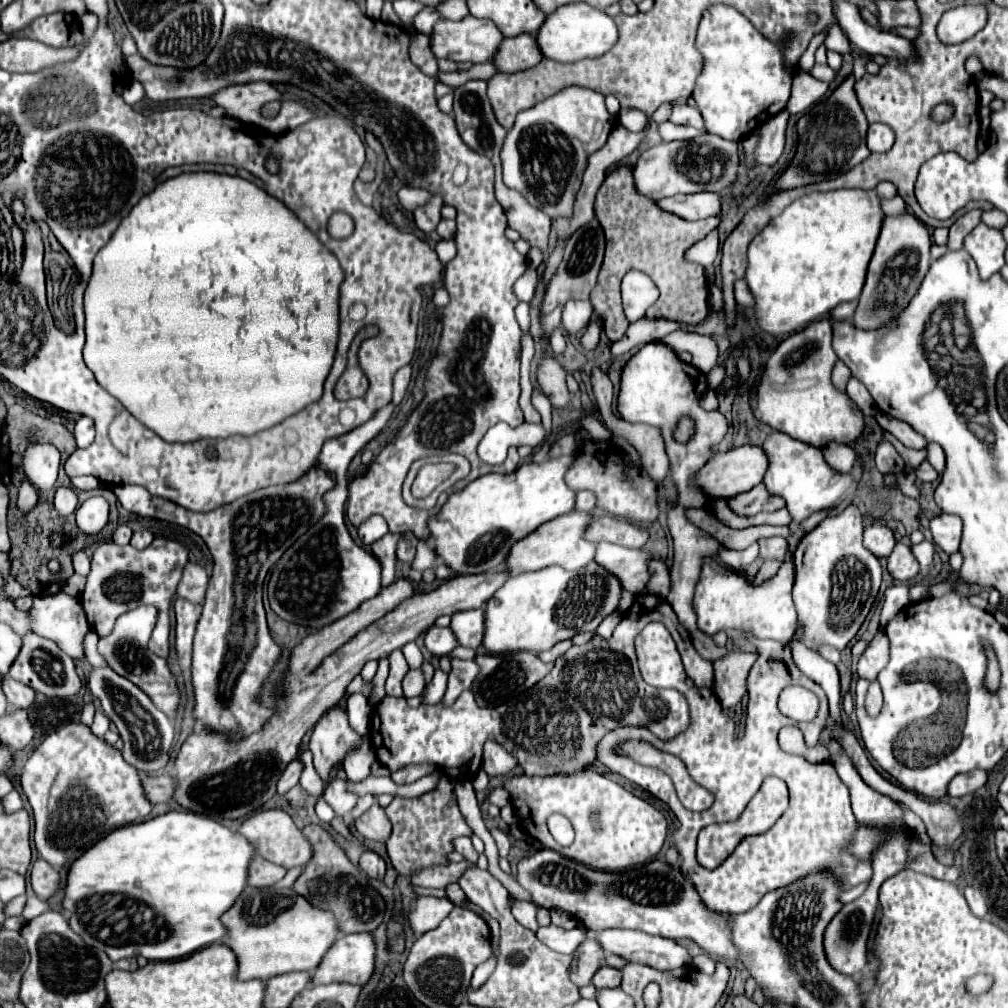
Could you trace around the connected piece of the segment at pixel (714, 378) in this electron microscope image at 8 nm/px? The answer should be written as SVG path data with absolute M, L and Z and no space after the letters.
M727 359L723 361L723 363L718 364L707 374L708 387L710 389L714 389L717 387L723 380L725 376L725 364Z

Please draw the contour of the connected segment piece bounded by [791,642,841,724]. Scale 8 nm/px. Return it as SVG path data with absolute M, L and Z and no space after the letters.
M797 642L793 644L791 652L793 652L793 662L797 664L797 668L825 690L833 718L841 724L841 710L839 710L841 694L839 694L839 674L837 674L835 664L831 664L817 652L811 652L809 648L805 648L803 644L797 644Z

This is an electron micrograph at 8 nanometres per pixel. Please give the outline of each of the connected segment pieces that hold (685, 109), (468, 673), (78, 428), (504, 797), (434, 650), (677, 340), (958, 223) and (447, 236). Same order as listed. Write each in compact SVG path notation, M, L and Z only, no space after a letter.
M689 104L675 106L669 122L673 122L673 124L685 124L685 126L695 126L699 130L703 128L703 116L701 116L701 112L695 106L689 106Z
M451 660L451 672L449 672L449 684L447 684L447 692L443 696L441 702L445 704L453 704L453 700L463 692L469 690L475 676L477 676L479 668L473 660Z
M81 416L75 424L75 440L77 440L77 448L87 448L91 446L93 438L95 438L95 428L93 428L93 420L87 416Z
M491 788L491 790L487 792L487 800L489 800L491 804L503 808L505 804L509 804L509 794L507 794L507 790L503 790L503 788Z
M433 624L433 628L429 628L425 632L425 648L435 656L445 656L457 646L459 644L457 644L451 628L441 628L441 626Z
M675 330L671 336L665 336L663 342L675 352L689 352L692 355L691 364L705 374L717 364L717 348L711 336Z
M975 208L975 210L965 212L963 216L959 216L959 218L955 220L955 224L949 228L949 244L947 244L949 250L961 250L961 248L963 248L963 238L979 224L981 212L983 212L983 210Z
M441 220L437 226L437 234L443 240L451 240L455 236L455 220Z

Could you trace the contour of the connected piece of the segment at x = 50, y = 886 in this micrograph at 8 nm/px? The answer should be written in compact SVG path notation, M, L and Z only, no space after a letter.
M37 858L33 864L33 870L31 870L31 886L41 900L51 898L59 890L57 870L49 862Z

